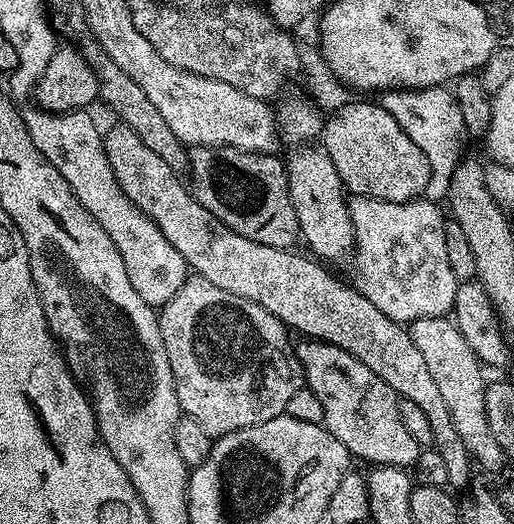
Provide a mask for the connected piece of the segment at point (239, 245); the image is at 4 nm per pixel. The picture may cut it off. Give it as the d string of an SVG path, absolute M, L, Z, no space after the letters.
M114 123L110 130L105 130L104 144L114 178L124 195L128 195L140 211L157 223L168 243L184 255L189 268L197 276L208 279L208 283L216 283L216 287L224 291L232 291L244 299L252 299L252 303L260 303L264 311L283 321L287 330L302 333L298 335L306 339L325 341L360 359L360 363L388 383L401 400L416 403L416 407L428 415L434 440L432 448L440 451L448 467L449 488L459 491L466 484L471 484L470 452L452 424L452 414L440 395L440 387L436 387L432 380L424 355L416 348L416 343L412 343L409 328L388 319L384 311L376 311L376 307L372 307L372 303L364 299L357 289L337 281L322 266L325 264L321 260L305 252L294 253L293 248L268 247L264 243L256 243L256 239L244 239L244 235L220 223L220 219L209 213L187 186L186 189L182 186L183 178L174 173L172 167L156 155L156 151L151 151L136 131Z

